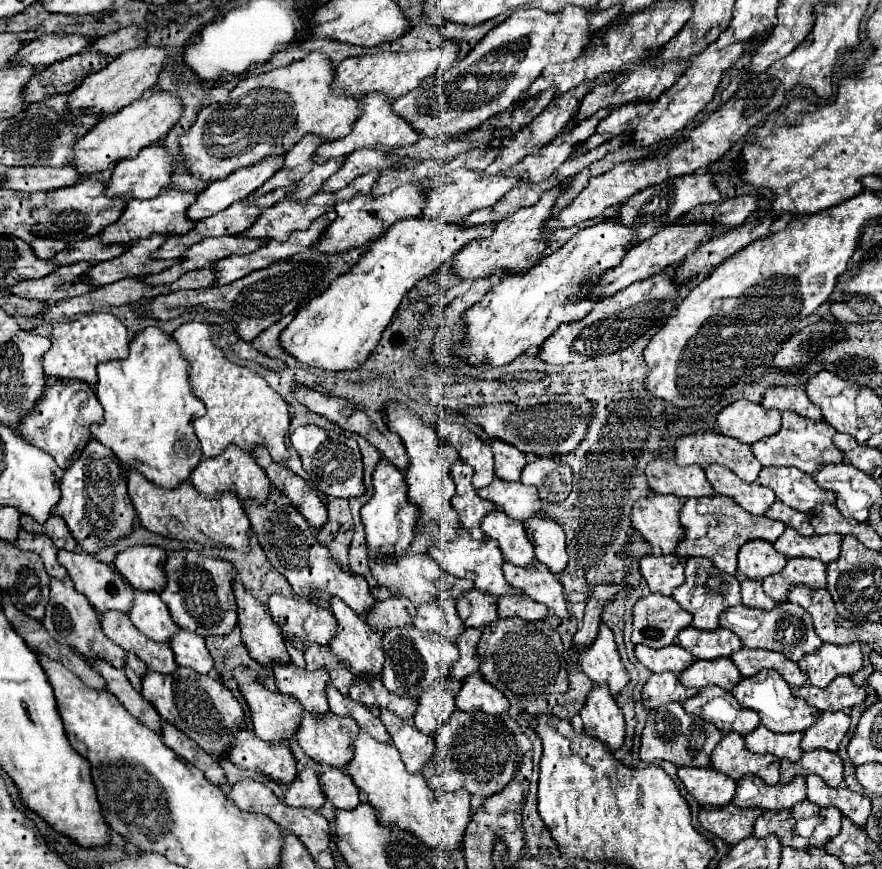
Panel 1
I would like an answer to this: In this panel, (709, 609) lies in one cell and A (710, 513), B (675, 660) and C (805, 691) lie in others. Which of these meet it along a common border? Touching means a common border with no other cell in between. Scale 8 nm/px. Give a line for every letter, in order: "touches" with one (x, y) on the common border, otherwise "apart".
A: touches (713, 564)
B: apart
C: apart

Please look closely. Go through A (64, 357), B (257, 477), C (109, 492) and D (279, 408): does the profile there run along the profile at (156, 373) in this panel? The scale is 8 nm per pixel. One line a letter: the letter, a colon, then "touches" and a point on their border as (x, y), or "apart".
A: touches (112, 359)
B: touches (193, 468)
C: touches (111, 451)
D: touches (193, 393)

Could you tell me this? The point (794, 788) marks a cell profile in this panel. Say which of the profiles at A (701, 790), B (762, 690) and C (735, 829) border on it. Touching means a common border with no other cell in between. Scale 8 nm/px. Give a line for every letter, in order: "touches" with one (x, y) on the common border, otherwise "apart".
A: touches (734, 791)
B: apart
C: touches (747, 807)

